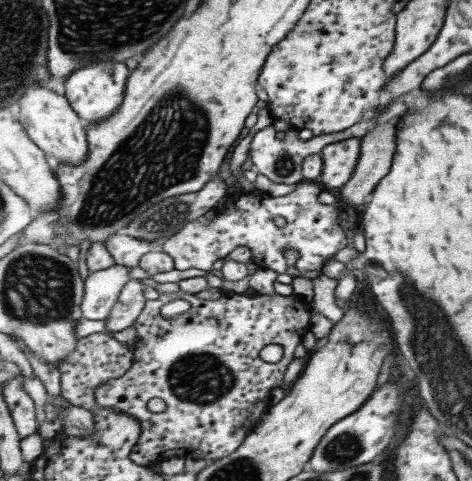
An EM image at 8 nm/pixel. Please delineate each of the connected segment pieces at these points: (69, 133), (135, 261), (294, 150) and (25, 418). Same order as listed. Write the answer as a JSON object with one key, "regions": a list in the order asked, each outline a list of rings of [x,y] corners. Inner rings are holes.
{"regions":[[[[39,82],[31,86],[19,100],[19,117],[29,136],[46,152],[53,163],[81,166],[89,158],[89,122],[81,118],[65,95],[49,90]]],[[[119,232],[109,237],[106,245],[117,264],[125,265],[125,267],[136,267],[140,263],[141,257],[149,253],[156,243],[161,242],[147,242],[147,240],[133,238],[133,236]]],[[[397,100],[389,101],[379,106],[379,109],[369,112],[362,120],[355,122],[355,124],[352,124],[349,128],[345,128],[345,130],[331,132],[331,134],[319,134],[319,136],[312,136],[309,140],[299,140],[299,137],[297,137],[298,130],[295,128],[291,128],[283,138],[279,138],[277,136],[277,130],[275,130],[273,125],[267,126],[267,128],[257,131],[253,137],[250,148],[250,160],[253,162],[253,168],[258,173],[268,177],[273,183],[297,184],[303,180],[303,162],[305,158],[308,158],[309,155],[320,153],[320,150],[326,144],[351,137],[361,138],[375,124],[378,116],[387,112],[395,101]]],[[[17,376],[5,384],[5,401],[11,410],[14,423],[19,431],[20,437],[25,439],[39,430],[39,420],[37,420],[37,410],[33,398],[23,390],[25,376]]]]}

